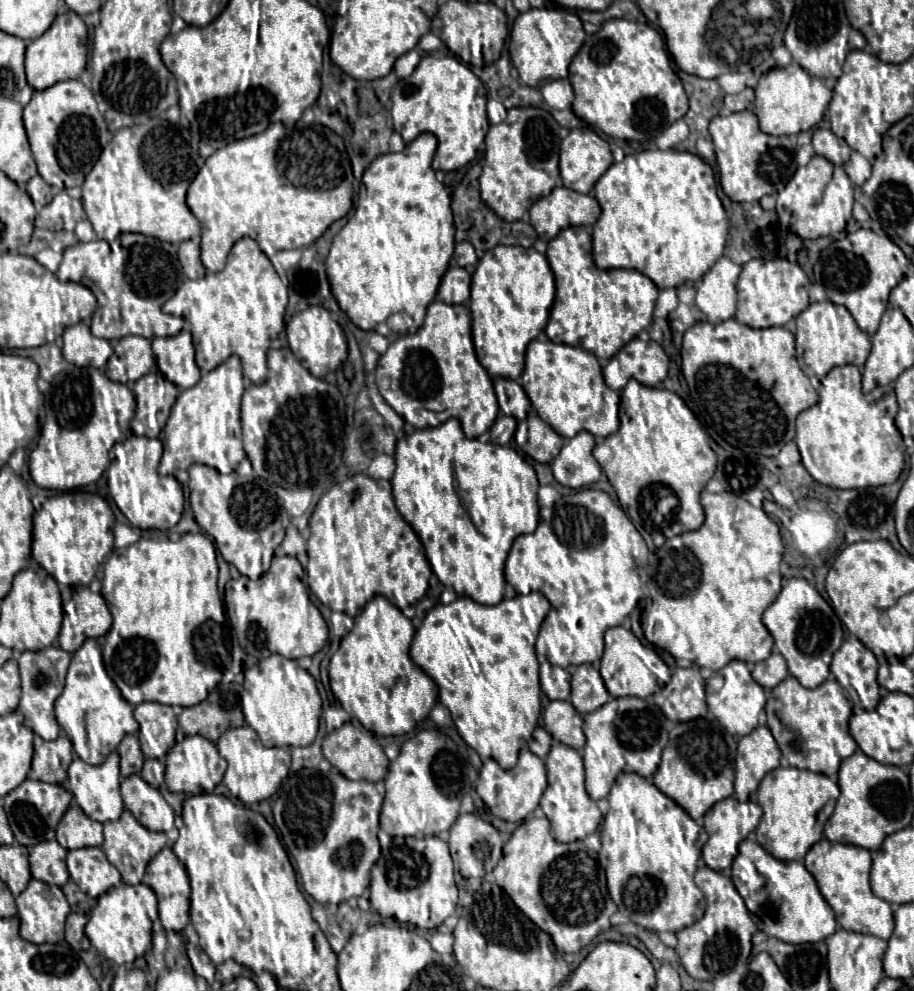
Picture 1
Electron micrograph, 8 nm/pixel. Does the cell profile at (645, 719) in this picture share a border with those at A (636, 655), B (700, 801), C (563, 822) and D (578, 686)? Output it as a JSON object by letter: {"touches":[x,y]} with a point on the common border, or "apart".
{"A":{"touches":[632,696]},"B":{"touches":[661,752]},"C":{"touches":[584,772]},"D":{"touches":[599,706]}}

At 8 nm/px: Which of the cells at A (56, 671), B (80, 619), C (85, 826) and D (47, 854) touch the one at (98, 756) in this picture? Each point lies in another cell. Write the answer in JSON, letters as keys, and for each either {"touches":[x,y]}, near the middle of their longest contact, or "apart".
{"A":{"touches":[60,695]},"B":{"touches":[84,641]},"C":"apart","D":"apart"}

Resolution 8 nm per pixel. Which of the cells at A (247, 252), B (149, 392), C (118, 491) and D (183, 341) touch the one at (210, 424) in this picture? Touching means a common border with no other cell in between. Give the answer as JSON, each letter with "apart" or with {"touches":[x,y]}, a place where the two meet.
{"A":{"touches":[224,361]},"B":{"touches":[169,413]},"C":{"touches":[160,459]},"D":{"touches":[191,386]}}

